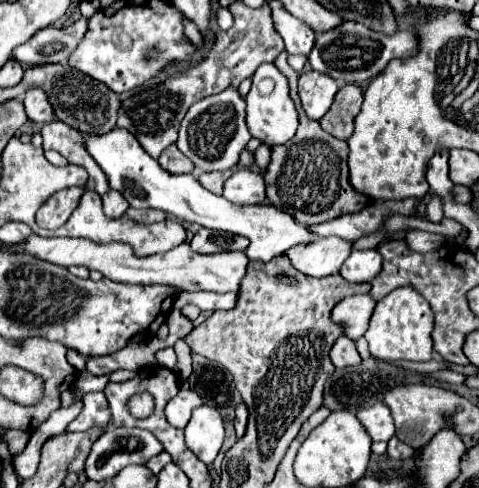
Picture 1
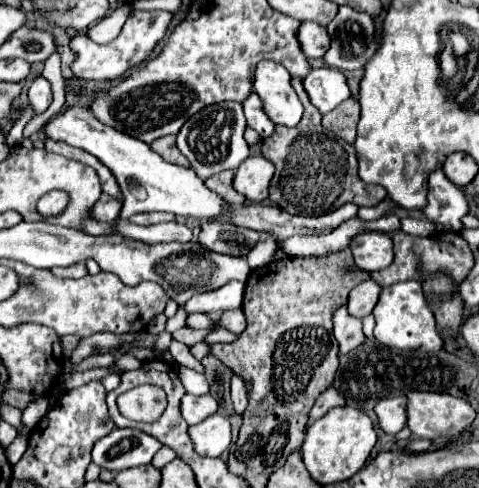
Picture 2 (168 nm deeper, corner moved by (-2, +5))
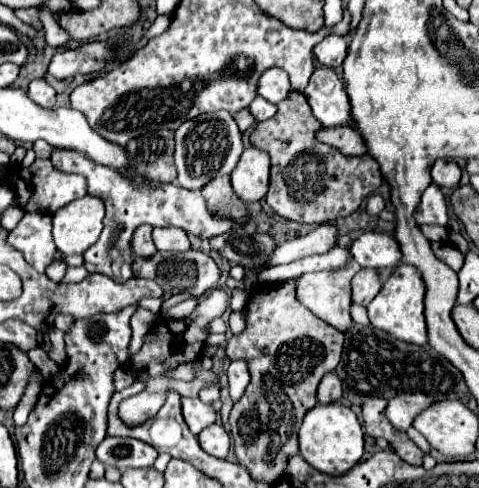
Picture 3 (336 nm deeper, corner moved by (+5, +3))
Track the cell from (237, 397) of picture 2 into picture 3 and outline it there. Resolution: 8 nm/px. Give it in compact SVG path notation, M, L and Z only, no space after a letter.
M234 360L228 368L228 380L230 380L230 396L232 400L240 400L240 396L244 394L248 382L250 382L250 372L248 372L248 364L244 360Z

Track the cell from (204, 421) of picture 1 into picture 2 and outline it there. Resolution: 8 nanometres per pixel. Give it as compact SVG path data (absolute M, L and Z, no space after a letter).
M211 414L203 422L189 426L195 452L201 456L219 456L231 444L229 420L221 414Z

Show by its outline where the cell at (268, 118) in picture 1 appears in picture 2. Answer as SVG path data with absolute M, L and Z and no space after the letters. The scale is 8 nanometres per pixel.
M263 60L257 64L253 92L263 102L263 112L275 126L293 128L303 116L303 104L299 102L287 68L279 62Z

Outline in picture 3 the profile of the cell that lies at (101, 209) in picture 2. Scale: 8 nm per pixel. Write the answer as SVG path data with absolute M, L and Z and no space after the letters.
M78 198L52 214L56 248L68 254L84 254L102 232L104 202L100 198Z

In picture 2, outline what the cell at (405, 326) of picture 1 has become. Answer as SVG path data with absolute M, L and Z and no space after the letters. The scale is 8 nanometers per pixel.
M415 280L397 282L381 290L379 302L373 310L375 316L375 338L387 346L397 350L415 350L415 352L441 352L443 338L437 332L437 320L433 310L427 306L423 288Z

